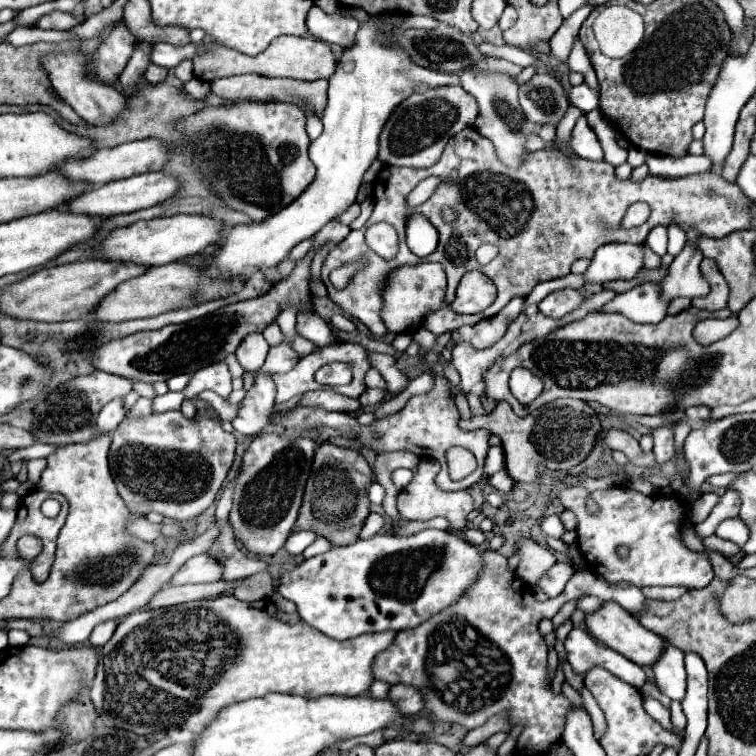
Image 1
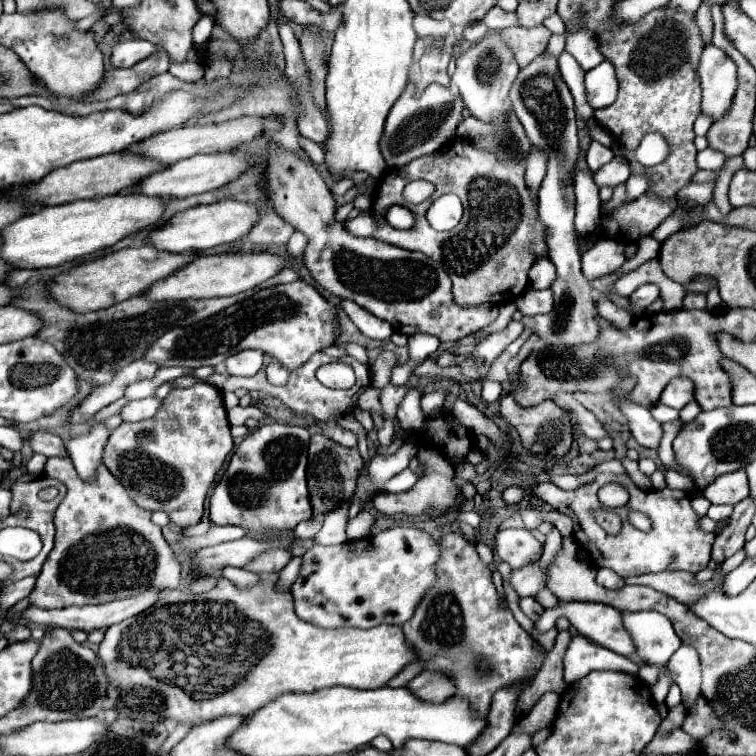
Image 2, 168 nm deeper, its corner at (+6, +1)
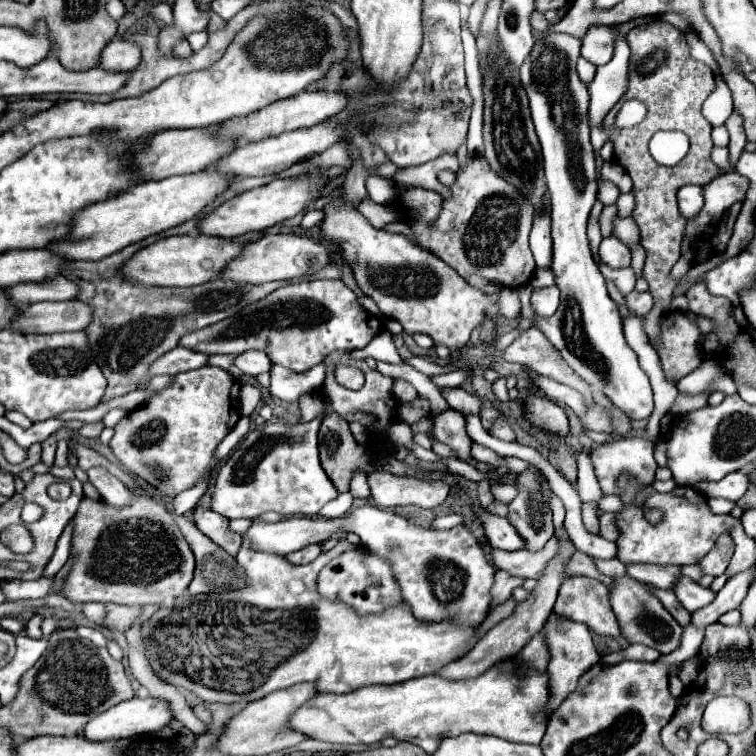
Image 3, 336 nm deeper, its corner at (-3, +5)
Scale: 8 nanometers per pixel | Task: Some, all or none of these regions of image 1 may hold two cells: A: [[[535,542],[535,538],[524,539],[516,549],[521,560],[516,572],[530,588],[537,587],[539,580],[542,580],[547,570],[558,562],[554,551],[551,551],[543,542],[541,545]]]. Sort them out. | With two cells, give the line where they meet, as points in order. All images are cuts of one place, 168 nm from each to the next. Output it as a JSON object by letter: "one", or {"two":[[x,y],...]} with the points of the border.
{"A":"one"}

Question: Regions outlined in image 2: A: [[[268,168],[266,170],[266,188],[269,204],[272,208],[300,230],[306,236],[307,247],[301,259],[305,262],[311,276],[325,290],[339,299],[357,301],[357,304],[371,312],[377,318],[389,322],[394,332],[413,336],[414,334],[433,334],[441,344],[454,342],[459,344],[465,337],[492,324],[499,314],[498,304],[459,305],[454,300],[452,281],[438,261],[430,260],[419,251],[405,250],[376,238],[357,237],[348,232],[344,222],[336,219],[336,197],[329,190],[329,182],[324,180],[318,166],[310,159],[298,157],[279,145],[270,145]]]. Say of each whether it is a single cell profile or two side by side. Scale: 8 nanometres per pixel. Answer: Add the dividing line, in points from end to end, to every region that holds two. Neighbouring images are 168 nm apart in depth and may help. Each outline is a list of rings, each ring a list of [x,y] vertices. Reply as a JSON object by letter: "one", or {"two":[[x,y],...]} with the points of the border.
{"A":"one"}

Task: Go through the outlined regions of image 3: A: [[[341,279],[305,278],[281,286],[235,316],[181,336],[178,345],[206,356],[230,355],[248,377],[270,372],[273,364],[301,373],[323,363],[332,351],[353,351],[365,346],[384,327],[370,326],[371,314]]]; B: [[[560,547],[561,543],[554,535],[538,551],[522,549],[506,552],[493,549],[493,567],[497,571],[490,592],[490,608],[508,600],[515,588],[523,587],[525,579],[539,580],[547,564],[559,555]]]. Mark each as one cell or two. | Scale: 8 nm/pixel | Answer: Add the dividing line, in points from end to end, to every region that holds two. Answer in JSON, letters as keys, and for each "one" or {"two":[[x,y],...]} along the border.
{"A":{"two":[[235,357],[247,349],[254,348],[262,350],[273,363]]},"B":{"two":[[497,570],[501,569],[511,575],[520,575],[525,578]]}}

